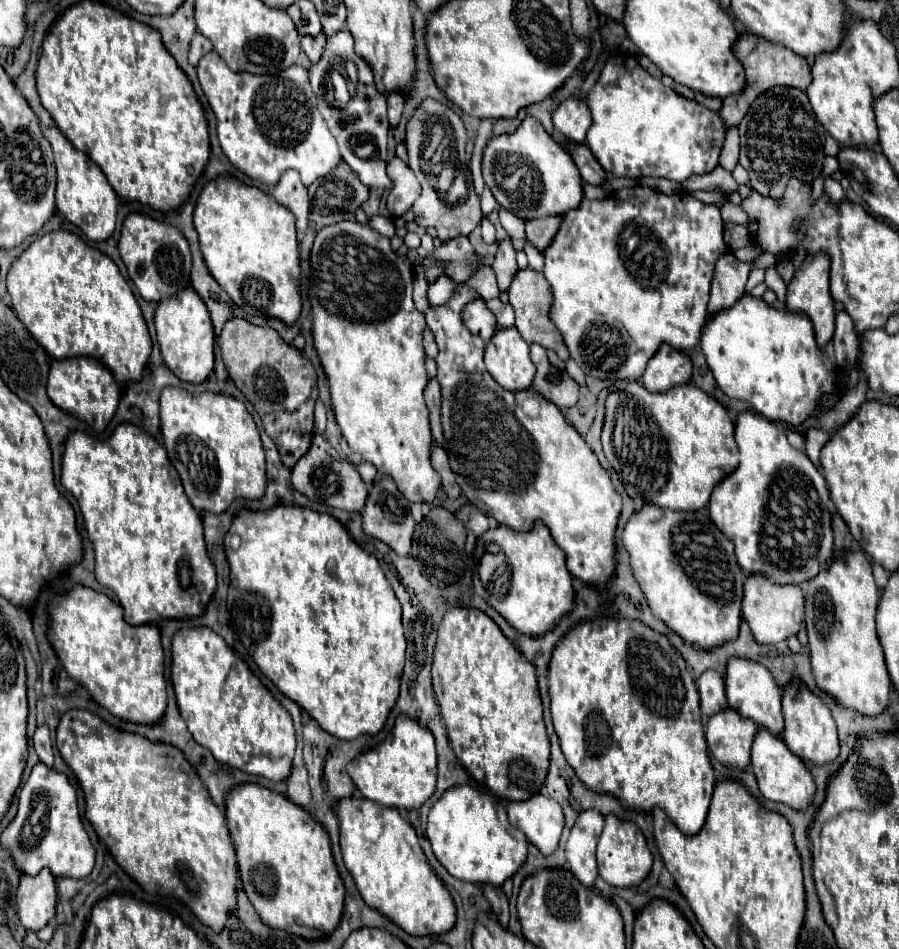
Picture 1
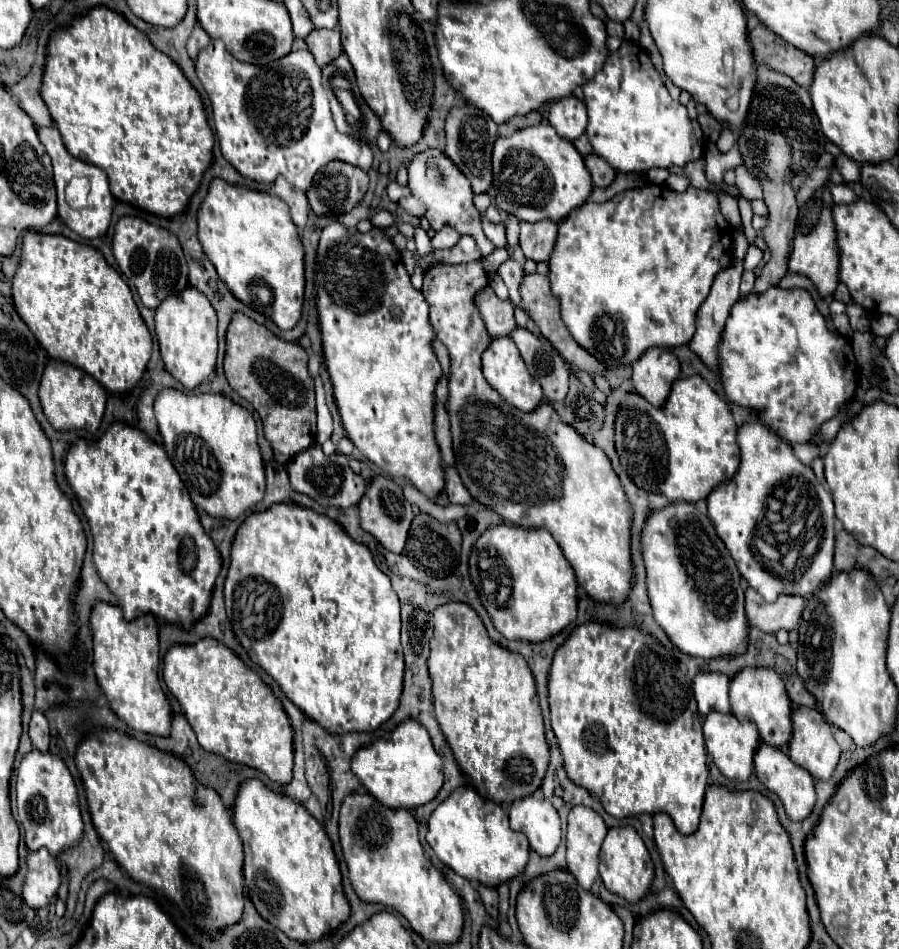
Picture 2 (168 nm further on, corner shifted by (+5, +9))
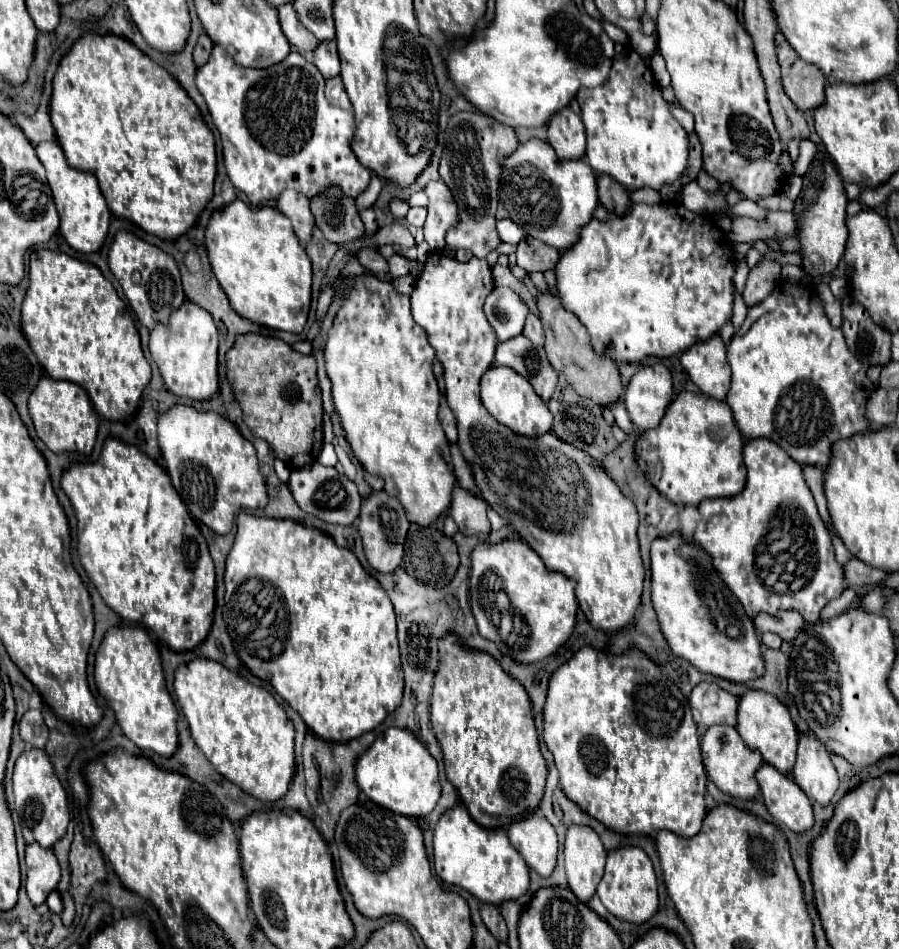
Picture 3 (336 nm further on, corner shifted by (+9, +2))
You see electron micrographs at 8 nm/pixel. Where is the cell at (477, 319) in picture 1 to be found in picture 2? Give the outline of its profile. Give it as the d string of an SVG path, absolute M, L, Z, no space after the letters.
M486 286L476 296L476 306L486 322L486 328L492 338L508 336L518 324L514 316L514 304L510 300L500 300L490 286Z

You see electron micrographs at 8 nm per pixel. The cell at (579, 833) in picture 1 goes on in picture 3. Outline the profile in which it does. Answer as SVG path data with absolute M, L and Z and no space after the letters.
M572 825L566 831L564 865L568 887L582 903L588 903L588 899L596 893L596 885L602 877L604 863L606 849L598 833L592 827Z

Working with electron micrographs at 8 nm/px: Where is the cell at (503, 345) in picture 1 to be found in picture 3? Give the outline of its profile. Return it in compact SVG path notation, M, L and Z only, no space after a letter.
M490 367L480 381L480 395L486 409L500 421L506 423L512 431L518 431L518 435L542 435L552 429L552 415L542 401L538 393L534 393L534 387L522 379L514 369L510 367Z

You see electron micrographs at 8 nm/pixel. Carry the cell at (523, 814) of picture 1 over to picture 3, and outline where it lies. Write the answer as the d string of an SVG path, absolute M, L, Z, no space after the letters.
M540 813L514 821L508 827L508 839L522 853L528 867L538 871L538 875L548 877L554 871L558 839L554 827Z

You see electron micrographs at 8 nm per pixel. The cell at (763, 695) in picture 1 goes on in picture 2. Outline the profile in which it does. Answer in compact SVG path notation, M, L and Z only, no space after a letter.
M770 668L740 670L730 680L730 704L732 704L732 714L738 720L750 720L758 726L758 732L764 744L770 744L774 748L784 748L790 744L792 706L790 706L790 698L784 688L784 682L774 670Z

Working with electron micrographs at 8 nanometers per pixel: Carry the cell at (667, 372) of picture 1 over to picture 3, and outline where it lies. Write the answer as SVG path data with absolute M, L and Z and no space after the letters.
M662 363L640 367L624 391L624 403L632 423L640 431L658 427L672 401L672 393L672 375Z

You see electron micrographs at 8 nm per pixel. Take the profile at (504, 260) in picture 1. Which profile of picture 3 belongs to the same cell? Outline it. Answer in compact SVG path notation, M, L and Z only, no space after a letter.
M528 311L526 325L524 325L524 335L526 335L530 341L534 341L534 343L544 345L544 331L542 331L542 323L540 323L540 319L538 319L532 311Z

